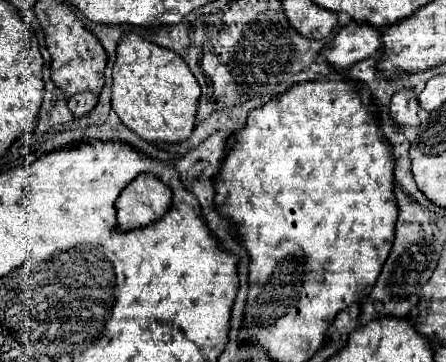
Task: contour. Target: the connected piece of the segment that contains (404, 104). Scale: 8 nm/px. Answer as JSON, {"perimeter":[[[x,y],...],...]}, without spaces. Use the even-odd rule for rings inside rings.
{"perimeter":[[[403,89],[393,95],[389,115],[391,115],[393,123],[399,127],[415,127],[415,125],[419,125],[417,109],[419,109],[419,103],[415,97],[415,91]]]}

